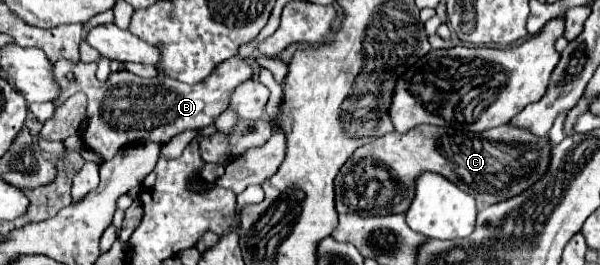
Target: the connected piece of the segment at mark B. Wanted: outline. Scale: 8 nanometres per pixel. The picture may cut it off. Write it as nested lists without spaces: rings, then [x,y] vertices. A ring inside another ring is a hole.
[[[235,56],[233,60],[227,60],[209,76],[209,80],[203,80],[201,84],[183,84],[179,80],[167,78],[159,74],[157,78],[139,78],[127,70],[113,72],[107,82],[99,82],[95,78],[95,64],[69,64],[67,60],[61,60],[55,64],[55,78],[59,86],[63,86],[65,98],[57,100],[55,106],[63,104],[73,90],[81,90],[87,94],[87,126],[83,130],[83,142],[93,148],[103,160],[107,156],[115,156],[121,146],[133,142],[133,140],[171,140],[173,136],[185,132],[185,130],[199,130],[209,124],[213,124],[219,114],[223,114],[229,108],[233,90],[253,78],[253,68],[249,62],[241,56]],[[67,74],[75,74],[75,82],[67,80]]]

